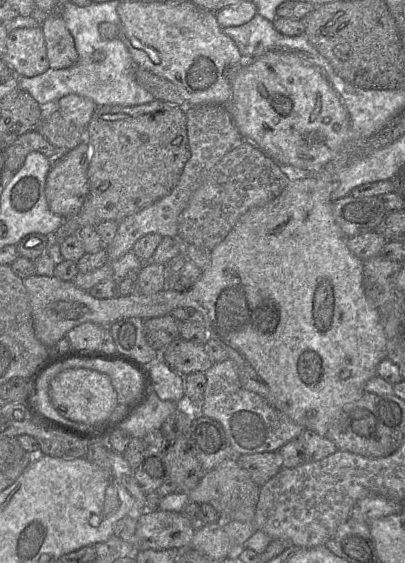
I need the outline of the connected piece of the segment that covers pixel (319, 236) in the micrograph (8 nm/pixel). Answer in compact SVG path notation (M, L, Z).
M288 173L290 181L276 198L264 205L251 208L244 213L224 240L211 250L209 265L202 270L198 281L186 291L177 291L166 287L153 294L134 293L128 296L98 299L93 297L88 291L76 286L73 281L63 281L54 275L48 277L33 274L24 278L23 284L28 293L36 337L46 347L52 347L60 339L65 337L71 329L86 322L95 323L104 328L126 318L138 317L145 320L164 316L170 314L178 307L197 309L206 319L209 337L218 340L227 351L228 358L236 364L242 386L262 396L270 405L287 415L295 423L304 427L304 429L312 430L320 436L325 437L330 423L340 414L343 407L360 399L365 392L364 386L366 382L372 377L377 376L377 366L387 355L387 337L384 332L383 321L379 311L365 295L363 288L364 261L351 253L347 245L348 238L342 233L333 215L331 194L337 186L337 174L334 176L307 176L308 175L291 175L291 173Z

